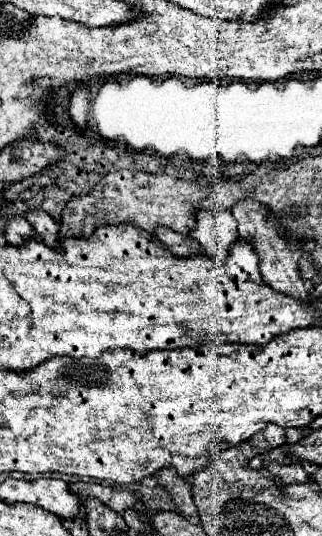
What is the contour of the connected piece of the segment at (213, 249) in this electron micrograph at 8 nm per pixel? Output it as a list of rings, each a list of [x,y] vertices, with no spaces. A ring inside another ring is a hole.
[[[199,209],[195,213],[195,219],[197,225],[189,235],[195,237],[213,259],[225,261],[225,257],[229,255],[229,245],[239,239],[237,221],[231,211]]]

